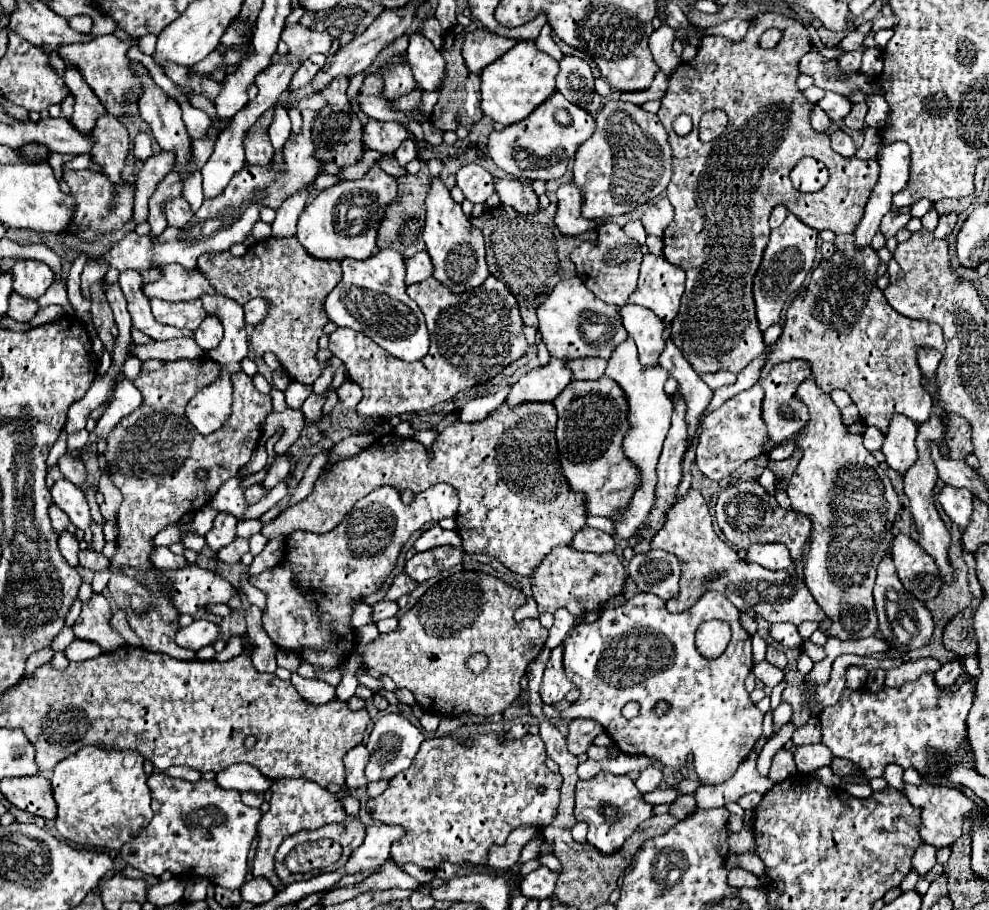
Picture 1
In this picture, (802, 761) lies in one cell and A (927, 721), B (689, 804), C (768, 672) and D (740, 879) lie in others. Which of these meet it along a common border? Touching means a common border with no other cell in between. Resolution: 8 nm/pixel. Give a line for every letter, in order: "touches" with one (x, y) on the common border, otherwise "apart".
A: touches (828, 748)
B: apart
C: apart
D: apart

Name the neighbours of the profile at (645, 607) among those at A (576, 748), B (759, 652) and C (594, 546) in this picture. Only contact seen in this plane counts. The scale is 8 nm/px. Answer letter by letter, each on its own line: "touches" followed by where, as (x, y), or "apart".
A: touches (589, 719)
B: touches (751, 650)
C: apart

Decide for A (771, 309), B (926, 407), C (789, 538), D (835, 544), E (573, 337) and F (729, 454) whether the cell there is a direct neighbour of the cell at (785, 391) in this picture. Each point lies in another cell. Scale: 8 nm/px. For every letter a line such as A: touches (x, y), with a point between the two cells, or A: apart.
A: apart
B: touches (791, 360)
C: apart
D: touches (803, 403)
E: apart
F: touches (762, 418)

